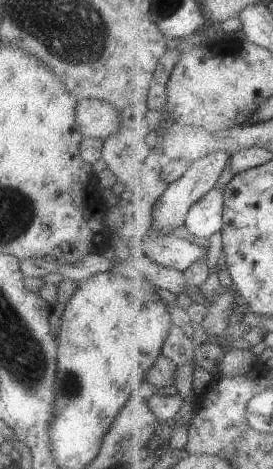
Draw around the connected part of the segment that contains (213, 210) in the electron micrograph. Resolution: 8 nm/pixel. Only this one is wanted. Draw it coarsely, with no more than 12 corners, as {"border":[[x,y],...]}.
{"border":[[226,188],[195,203],[185,224],[209,239],[223,230]]}

